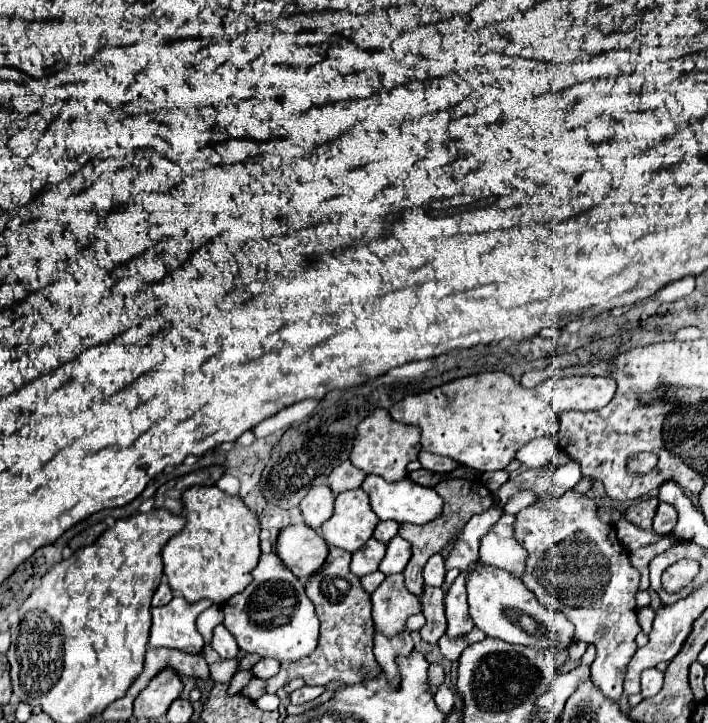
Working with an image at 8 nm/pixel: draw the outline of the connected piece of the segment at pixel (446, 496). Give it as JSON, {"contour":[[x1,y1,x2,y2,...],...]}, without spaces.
{"contour":[[445,479,445,481,439,481,433,489,435,489,435,491,441,491,441,497,443,497,443,501,445,501,441,515,439,515,437,519,425,523,425,525,401,523,401,527,399,527,399,535,401,535,403,539,407,539,407,541,411,543,411,547,413,547,413,557,409,559,409,563,407,563,405,571,403,571,403,575,405,575,405,587,407,587,413,595,417,595,417,597,419,597,421,591,423,591,423,577,421,577,421,571,423,571,427,559,429,559,431,555,439,553,439,551,453,539,453,535,459,531,459,527,463,527,463,523,467,523,475,513,483,513,483,511,487,511,487,509,493,505,493,495,491,495,491,491,485,489,485,485,483,485,479,479,475,479,475,481,471,481,471,479,467,479,467,481,465,481,465,479,463,479,463,481,461,481,461,479]]}

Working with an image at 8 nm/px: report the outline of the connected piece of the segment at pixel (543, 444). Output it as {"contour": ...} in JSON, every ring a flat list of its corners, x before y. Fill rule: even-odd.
{"contour":[[539,437,535,441,531,441,529,445,525,445,523,449,519,449,517,459,521,461,521,465,525,467,543,467,547,465,555,455,555,439,553,437]]}

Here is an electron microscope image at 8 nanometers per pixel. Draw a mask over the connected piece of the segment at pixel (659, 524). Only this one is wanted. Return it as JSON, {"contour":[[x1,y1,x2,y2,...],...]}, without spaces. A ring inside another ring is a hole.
{"contour":[[659,503,653,519,653,529,657,533,669,533,675,525,677,525,677,509,669,503]]}

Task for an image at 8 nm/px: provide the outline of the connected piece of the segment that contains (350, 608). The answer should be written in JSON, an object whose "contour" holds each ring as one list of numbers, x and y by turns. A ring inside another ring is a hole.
{"contour":[[329,547,329,557,325,565,315,571,307,583,305,591,311,603,315,605,315,613,321,621,321,633,317,649,299,663,281,663,281,671,267,681,267,693,275,693,291,679,303,679,305,685,341,685,341,683,357,683,361,675,357,675,359,669,365,669,365,673,377,675,379,663,373,657,373,619,371,619,371,599,363,591,359,577,355,577,349,571,351,553]]}

